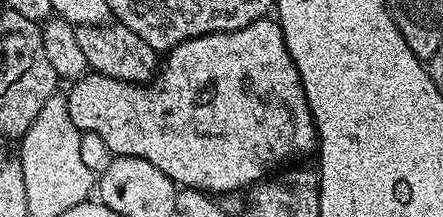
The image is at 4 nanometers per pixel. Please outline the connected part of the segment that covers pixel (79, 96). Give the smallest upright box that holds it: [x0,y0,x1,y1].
[67,16,319,196]

